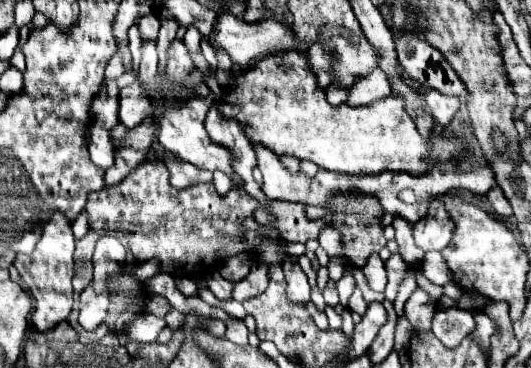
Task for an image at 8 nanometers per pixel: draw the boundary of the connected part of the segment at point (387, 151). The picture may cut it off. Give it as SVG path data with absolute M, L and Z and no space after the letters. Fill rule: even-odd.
M302 51L262 57L244 75L230 81L220 109L222 115L242 123L250 141L262 143L274 153L308 159L334 173L372 175L382 171L410 171L422 175L432 161L446 163L458 159L464 145L460 137L446 135L444 129L422 137L406 113L402 97L384 97L360 107L348 103L330 105L326 89L318 85L310 61ZM278 59L286 59L286 67Z

